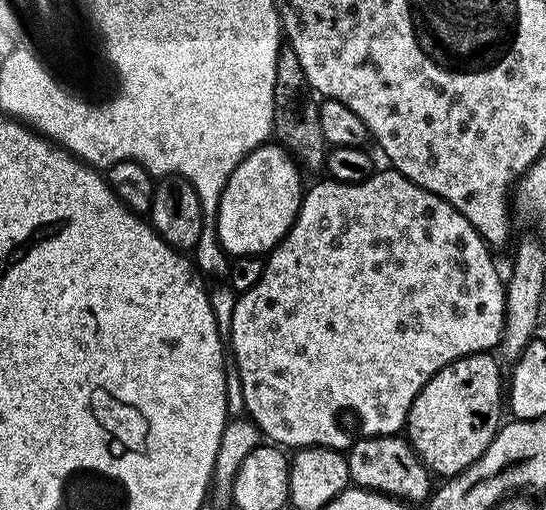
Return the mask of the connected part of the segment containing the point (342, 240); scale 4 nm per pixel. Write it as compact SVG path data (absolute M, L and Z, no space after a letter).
M386 167L383 173L374 171L360 182L325 180L316 182L311 189L309 186L303 192L298 218L286 236L270 250L257 283L237 298L228 328L228 349L239 369L245 416L254 422L259 434L267 442L290 451L307 449L313 445L346 451L355 441L364 437L393 437L401 434L408 411L424 383L428 383L432 375L456 359L497 350L504 331L506 287L503 274L498 274L490 258L491 246L479 235L476 227L472 227L472 223L468 223L468 219L456 211L456 207L410 181L393 167Z

